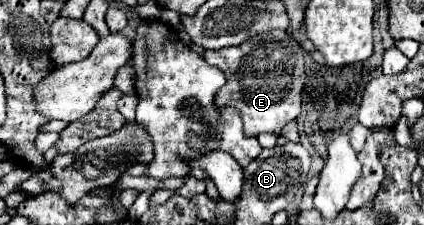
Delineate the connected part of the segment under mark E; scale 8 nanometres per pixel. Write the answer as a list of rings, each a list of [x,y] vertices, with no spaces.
[[[269,31],[269,33],[261,33],[257,37],[247,39],[247,43],[239,45],[239,47],[225,47],[219,51],[205,51],[205,61],[209,65],[219,65],[225,73],[227,73],[227,83],[223,85],[223,89],[219,91],[217,99],[223,105],[233,105],[241,111],[243,117],[243,127],[245,127],[245,135],[259,135],[263,131],[273,131],[275,135],[281,133],[281,129],[299,117],[301,113],[301,89],[303,89],[303,49],[299,47],[299,43],[289,37],[289,33],[285,31]]]

